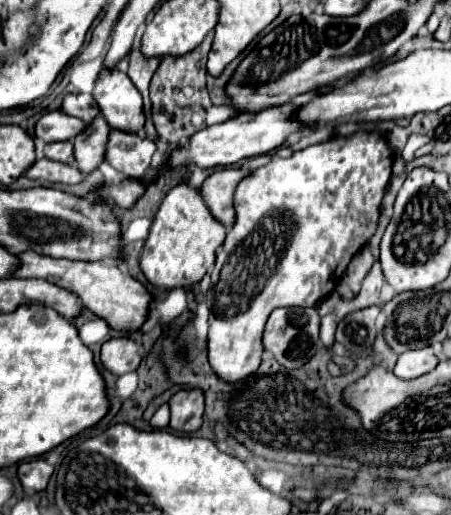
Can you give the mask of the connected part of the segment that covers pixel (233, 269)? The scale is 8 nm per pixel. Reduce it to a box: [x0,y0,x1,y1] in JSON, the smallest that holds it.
[207,131,393,383]

